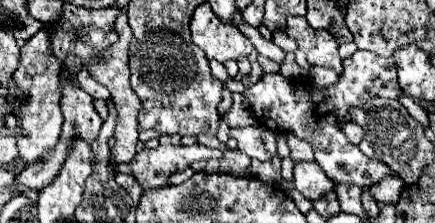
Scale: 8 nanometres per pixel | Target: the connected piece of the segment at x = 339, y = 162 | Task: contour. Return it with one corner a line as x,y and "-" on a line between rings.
358,51
344,61
344,73
340,75
340,81
325,89
312,88
306,83
300,85
290,83
280,73
264,75
256,85
244,91
244,97
248,99
252,115
256,117
258,125
274,133
294,133
296,137
306,139
312,145
316,161
320,163
322,171
334,183
358,185
368,189
380,183
386,175
394,175
394,171
388,165
384,165
378,159
366,157
342,133
342,125
350,121
348,111
352,107
362,107
372,97
384,97
384,99
400,97
400,85
392,57
384,59
368,51

